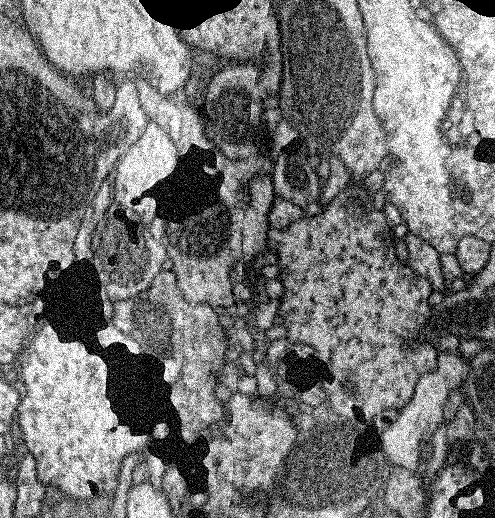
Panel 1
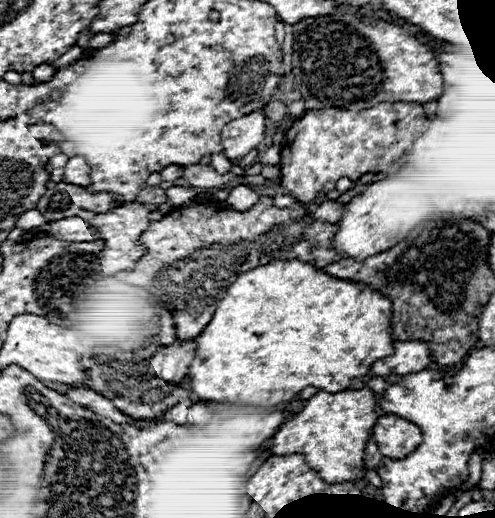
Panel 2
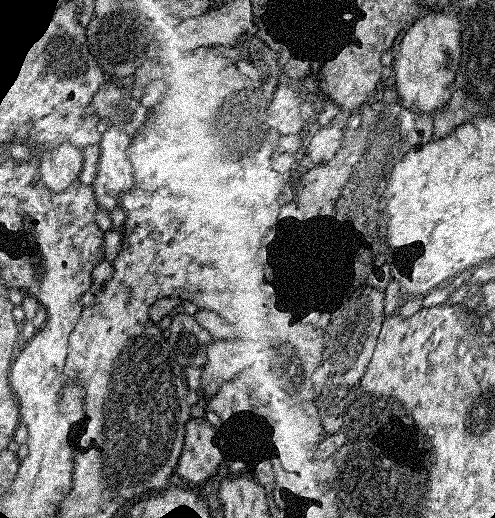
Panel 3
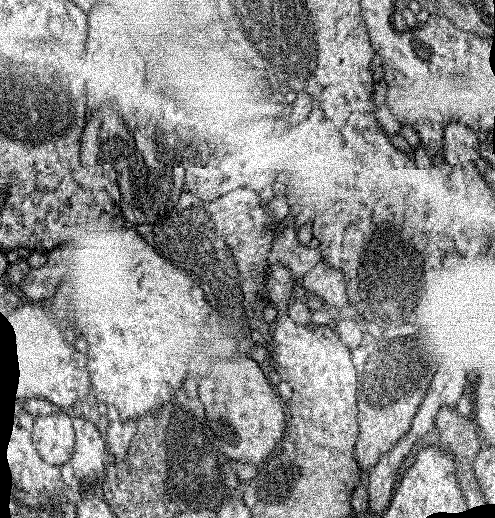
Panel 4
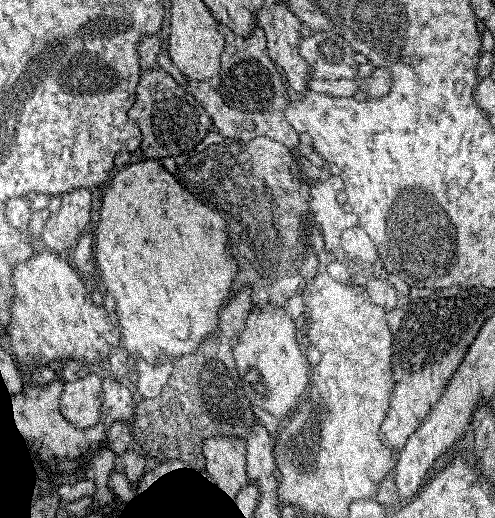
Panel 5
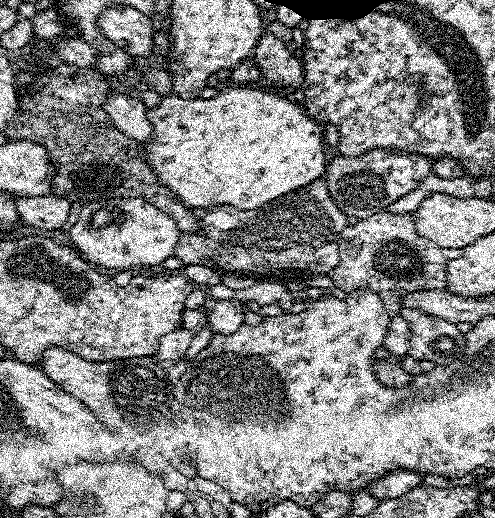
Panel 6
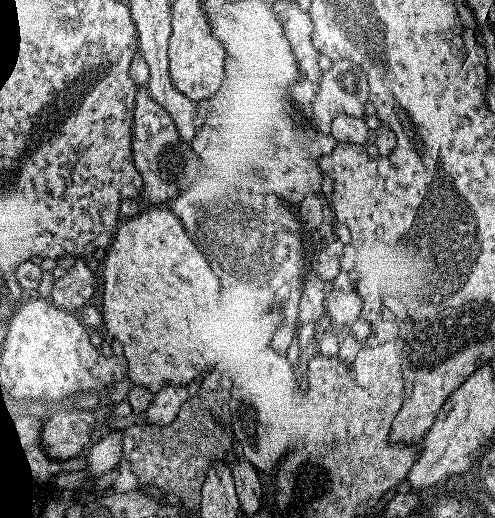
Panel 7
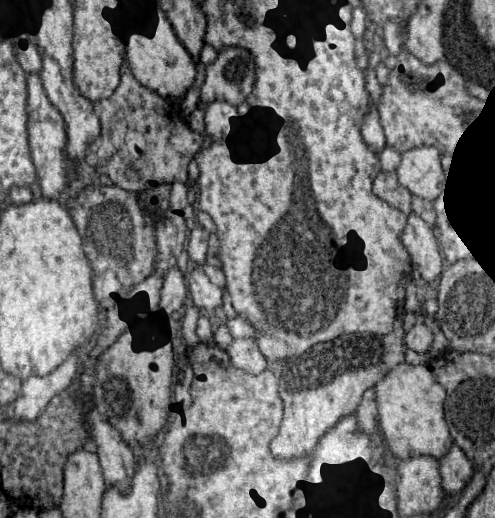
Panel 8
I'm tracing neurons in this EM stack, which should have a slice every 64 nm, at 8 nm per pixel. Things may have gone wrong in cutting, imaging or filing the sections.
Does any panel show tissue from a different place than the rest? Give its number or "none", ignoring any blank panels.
none

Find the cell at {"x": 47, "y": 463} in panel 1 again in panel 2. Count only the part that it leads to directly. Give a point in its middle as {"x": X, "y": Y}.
{"x": 287, "y": 328}

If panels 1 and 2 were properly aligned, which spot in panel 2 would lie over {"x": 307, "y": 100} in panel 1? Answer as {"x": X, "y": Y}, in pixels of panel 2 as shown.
{"x": 0, "y": 205}

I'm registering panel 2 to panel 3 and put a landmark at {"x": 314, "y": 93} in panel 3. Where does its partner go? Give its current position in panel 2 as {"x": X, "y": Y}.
{"x": 273, "y": 149}

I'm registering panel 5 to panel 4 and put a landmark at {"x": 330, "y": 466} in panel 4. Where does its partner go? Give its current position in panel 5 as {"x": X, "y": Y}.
{"x": 349, "y": 447}

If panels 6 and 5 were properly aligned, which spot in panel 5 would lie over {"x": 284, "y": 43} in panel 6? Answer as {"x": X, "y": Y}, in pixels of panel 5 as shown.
{"x": 50, "y": 217}

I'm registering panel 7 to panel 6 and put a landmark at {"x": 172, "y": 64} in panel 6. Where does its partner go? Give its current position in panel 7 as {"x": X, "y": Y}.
{"x": 97, "y": 389}

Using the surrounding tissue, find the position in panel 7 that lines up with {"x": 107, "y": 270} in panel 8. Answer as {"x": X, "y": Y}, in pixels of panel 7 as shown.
{"x": 231, "y": 284}

